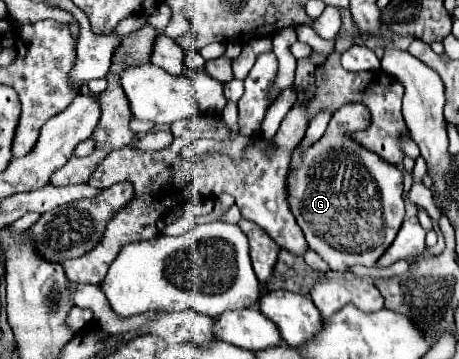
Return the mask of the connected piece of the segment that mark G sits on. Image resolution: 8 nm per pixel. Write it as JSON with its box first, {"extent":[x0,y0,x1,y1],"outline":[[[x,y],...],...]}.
{"extent":[286,103,404,271],"outline":[[[360,103],[342,105],[330,119],[326,133],[300,153],[300,147],[292,151],[292,161],[286,179],[288,207],[296,217],[296,223],[304,231],[304,237],[320,257],[330,265],[332,271],[346,271],[352,265],[374,267],[380,255],[392,245],[402,221],[404,221],[404,199],[402,199],[402,171],[396,165],[388,165],[376,153],[370,153],[350,141],[350,133],[362,131],[370,125],[370,111]]]}

